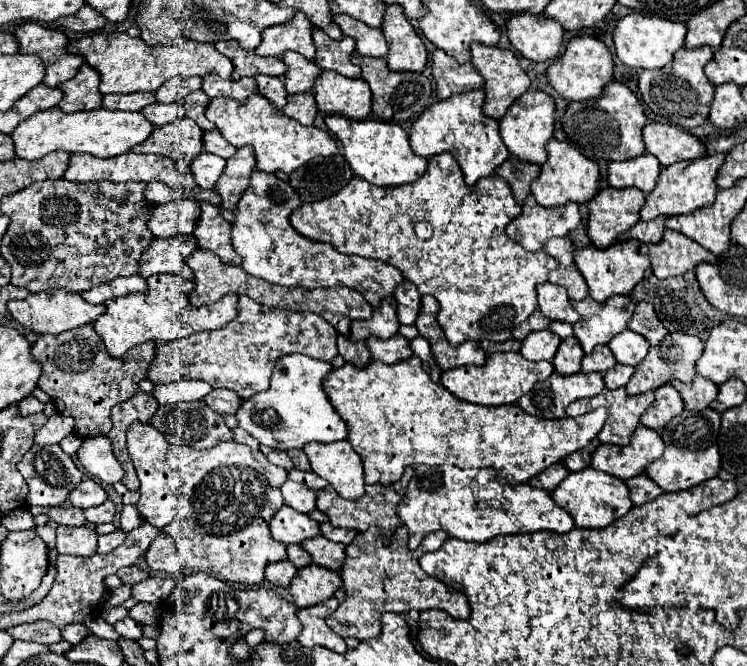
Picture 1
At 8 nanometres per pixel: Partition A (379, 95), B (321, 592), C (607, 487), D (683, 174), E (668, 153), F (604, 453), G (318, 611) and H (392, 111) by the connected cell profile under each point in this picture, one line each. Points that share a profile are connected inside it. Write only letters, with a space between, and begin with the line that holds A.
A H
B
C
D
E
F
G

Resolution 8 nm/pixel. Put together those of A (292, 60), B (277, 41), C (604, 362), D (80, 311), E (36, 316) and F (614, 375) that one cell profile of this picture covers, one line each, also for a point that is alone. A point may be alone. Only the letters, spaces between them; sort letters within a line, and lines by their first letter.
A
B
C
D E
F

